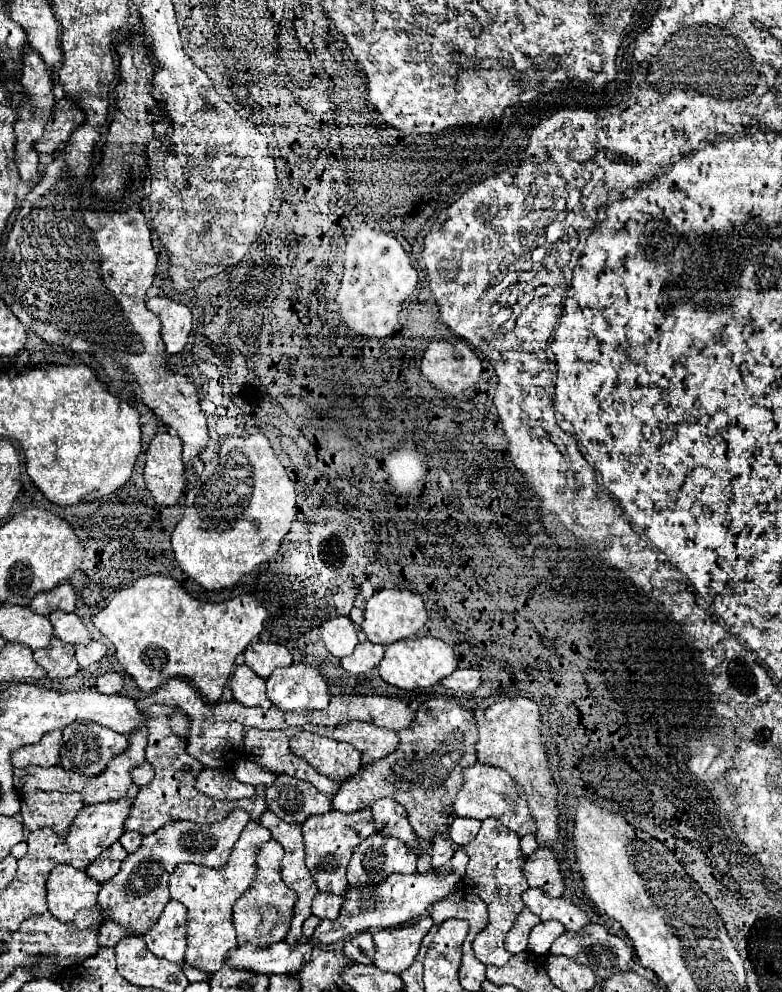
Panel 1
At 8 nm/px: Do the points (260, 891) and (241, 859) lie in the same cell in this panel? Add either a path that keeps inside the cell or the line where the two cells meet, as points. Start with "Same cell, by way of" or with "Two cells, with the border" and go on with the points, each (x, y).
Two cells, with the border (238, 945), (236, 930), (233, 924), (233, 908), (237, 900), (242, 898), (251, 889), (257, 873), (257, 854), (259, 854), (261, 846), (272, 839)

